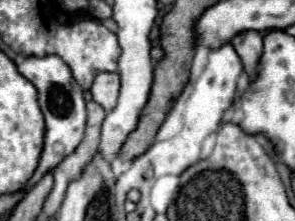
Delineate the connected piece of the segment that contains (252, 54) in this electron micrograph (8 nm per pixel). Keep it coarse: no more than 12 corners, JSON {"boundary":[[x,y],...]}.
{"boundary":[[257,31],[231,41],[245,73],[253,81],[259,73],[263,37]]}

